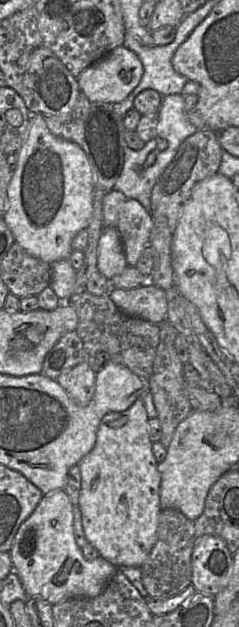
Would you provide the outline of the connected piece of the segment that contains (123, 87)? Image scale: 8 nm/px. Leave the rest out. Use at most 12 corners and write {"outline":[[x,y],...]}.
{"outline":[[119,46],[76,80],[91,103],[116,104],[138,86],[136,54]]}

